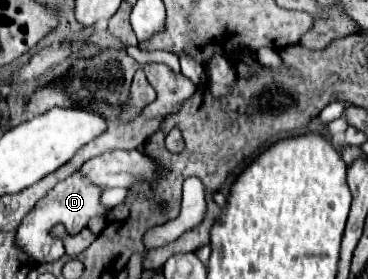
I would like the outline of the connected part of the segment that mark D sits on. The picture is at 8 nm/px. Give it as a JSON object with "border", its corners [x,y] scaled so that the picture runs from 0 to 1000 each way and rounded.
{"border":[[[212,620],[185,634],[179,649],[158,656],[125,706],[114,706],[76,756],[71,785],[60,785],[60,799],[49,814],[49,842],[43,842],[49,885],[60,885],[60,900],[87,914],[87,928],[103,935],[103,943],[141,943],[141,935],[163,928],[174,914],[174,878],[168,878],[163,857],[136,842],[136,821],[147,806],[168,799],[190,842],[207,842],[239,806],[239,792],[250,778],[261,778],[261,771],[288,778],[288,742],[272,735],[272,699],[277,699],[277,677],[250,663],[250,656],[239,656]]]}

